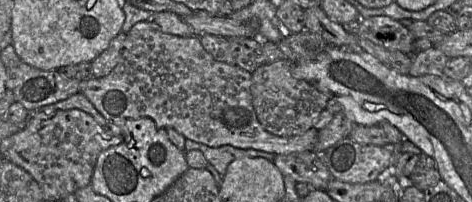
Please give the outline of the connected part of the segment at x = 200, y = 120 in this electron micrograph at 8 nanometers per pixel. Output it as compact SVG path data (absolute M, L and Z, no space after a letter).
M142 21L127 33L116 67L107 76L81 81L79 90L107 120L148 117L160 128L171 127L186 139L211 147L231 145L273 155L312 151L318 139L318 130L314 127L300 135L288 137L274 135L262 127L252 105L251 84L250 72L214 59L203 48L198 36L178 37L163 32L153 21Z

